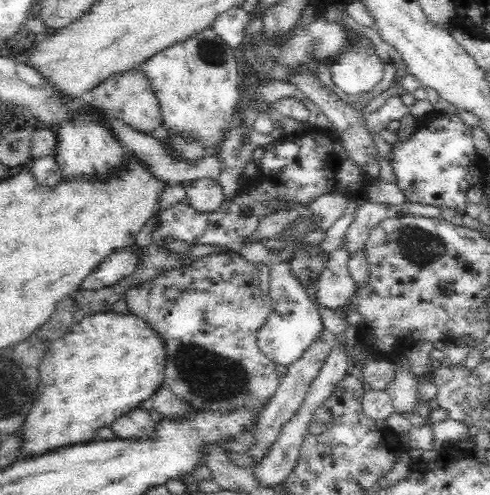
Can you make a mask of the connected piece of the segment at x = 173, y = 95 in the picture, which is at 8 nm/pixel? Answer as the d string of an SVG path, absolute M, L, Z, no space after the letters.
M207 27L187 40L154 54L138 67L149 78L151 89L159 101L164 127L189 136L189 139L201 139L205 145L220 148L227 132L237 120L235 112L240 102L241 80L235 51L213 27Z

